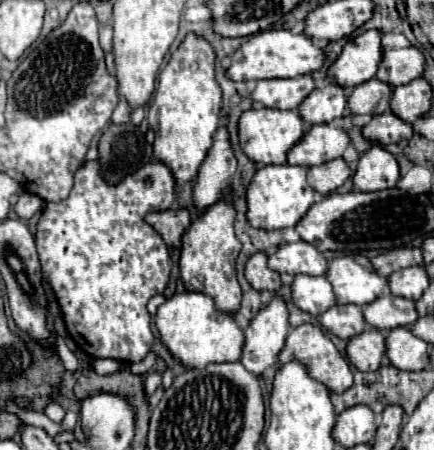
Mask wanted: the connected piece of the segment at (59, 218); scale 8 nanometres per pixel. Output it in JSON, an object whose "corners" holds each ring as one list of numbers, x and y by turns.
{"corners":[[98,161,86,163,74,175,74,187,70,197,60,203,48,203,42,211,36,245,38,257,42,263,42,273,52,285,68,333,76,339,76,345,96,357,112,357,118,361,142,361,154,343,154,335,150,331,150,313,146,303,150,297,160,295,170,279,170,253,162,237,142,221,142,217,150,211,164,211,174,203,174,177,170,169,156,161,148,163,138,173,126,177,126,181,116,187,106,185,102,177,98,177]]}

